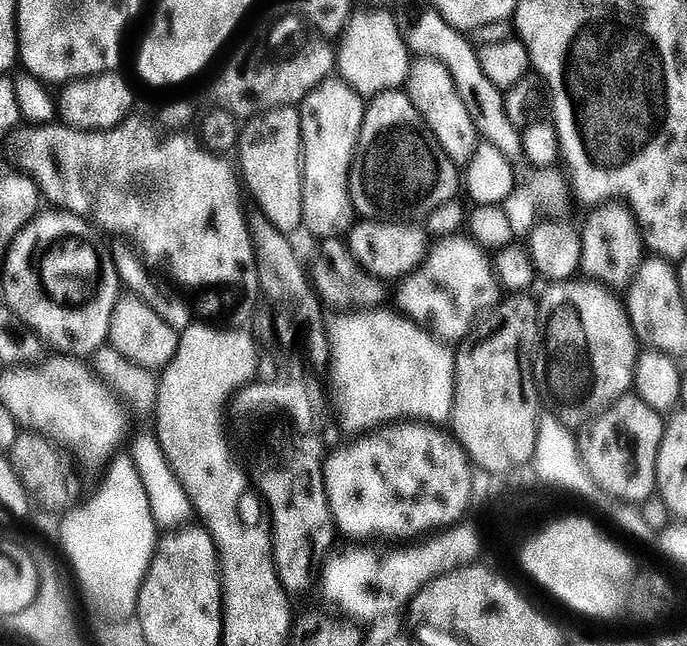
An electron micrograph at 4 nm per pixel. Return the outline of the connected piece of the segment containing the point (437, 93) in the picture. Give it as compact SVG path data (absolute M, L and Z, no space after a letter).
M417 59L412 66L412 73L408 75L406 85L408 97L414 102L418 114L426 122L426 126L438 138L442 150L458 166L467 166L471 163L476 153L477 144L481 143L481 137L476 132L474 119L466 110L466 105L459 97L455 88L454 78L450 71L440 61L430 59Z

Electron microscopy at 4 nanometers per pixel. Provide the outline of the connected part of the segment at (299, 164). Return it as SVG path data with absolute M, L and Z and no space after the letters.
M276 108L263 116L251 117L243 125L238 145L238 168L247 193L256 199L259 215L285 234L300 232L304 226L304 143L300 114L296 108Z

